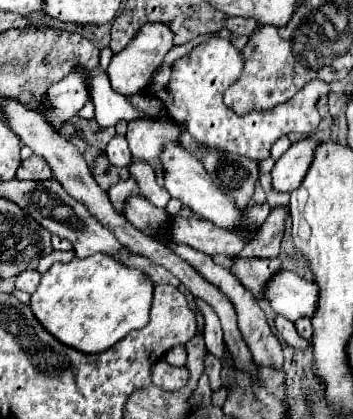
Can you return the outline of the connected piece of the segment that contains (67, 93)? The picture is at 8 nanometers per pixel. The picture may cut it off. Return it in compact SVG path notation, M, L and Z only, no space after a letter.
M71 70L69 76L49 86L45 100L47 100L47 106L51 106L51 110L45 112L45 118L53 128L57 128L65 120L71 120L89 100L87 80L83 80L79 72Z

